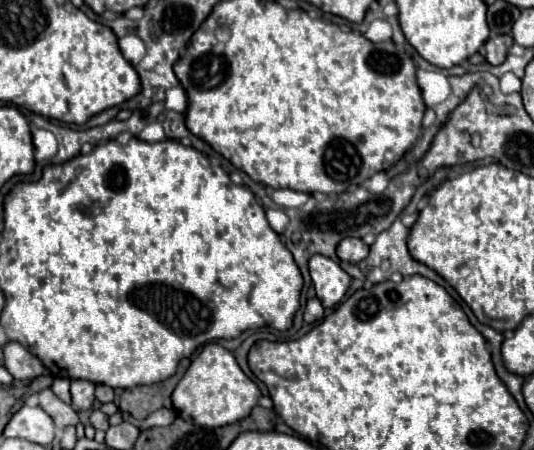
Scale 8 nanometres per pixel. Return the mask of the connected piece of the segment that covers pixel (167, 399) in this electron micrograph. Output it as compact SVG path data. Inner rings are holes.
M185 360L179 368L179 372L159 384L147 384L147 386L135 386L129 388L121 394L121 402L119 408L123 412L129 412L135 420L145 420L149 414L153 414L159 408L173 408L171 404L171 394L177 386L177 382L181 380L181 376L185 374L185 370L189 368L189 362Z

